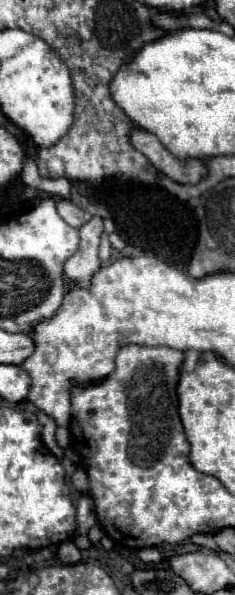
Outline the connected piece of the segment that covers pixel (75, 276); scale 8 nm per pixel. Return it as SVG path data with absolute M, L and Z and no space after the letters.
M93 217L89 223L79 227L79 249L65 261L65 279L87 287L91 273L101 267L99 261L99 241L103 233L103 221Z

